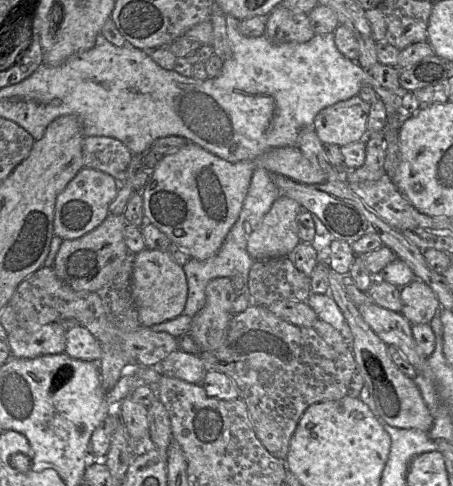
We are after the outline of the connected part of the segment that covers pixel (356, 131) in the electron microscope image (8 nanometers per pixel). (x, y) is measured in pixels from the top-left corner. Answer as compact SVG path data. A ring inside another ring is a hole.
M353 96L324 108L312 126L323 144L343 147L365 139L369 111L368 102Z

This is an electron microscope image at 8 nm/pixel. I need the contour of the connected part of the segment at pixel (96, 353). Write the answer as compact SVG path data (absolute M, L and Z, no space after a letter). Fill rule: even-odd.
M77 325L66 332L65 353L72 358L98 362L102 356L101 344L85 327Z

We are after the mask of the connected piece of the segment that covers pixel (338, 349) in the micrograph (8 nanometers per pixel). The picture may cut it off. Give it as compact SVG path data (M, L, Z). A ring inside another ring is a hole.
M257 304L235 314L222 345L213 351L200 352L199 357L207 372L222 372L235 382L257 437L271 455L281 460L286 460L291 438L305 411L313 404L340 400L347 396L357 371L352 348L347 343L331 346L313 328L289 323L266 306Z

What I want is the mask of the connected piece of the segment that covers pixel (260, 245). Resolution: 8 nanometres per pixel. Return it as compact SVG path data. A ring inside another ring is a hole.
M280 196L261 225L249 236L249 255L255 261L291 255L301 243L298 216L302 210L295 200Z

